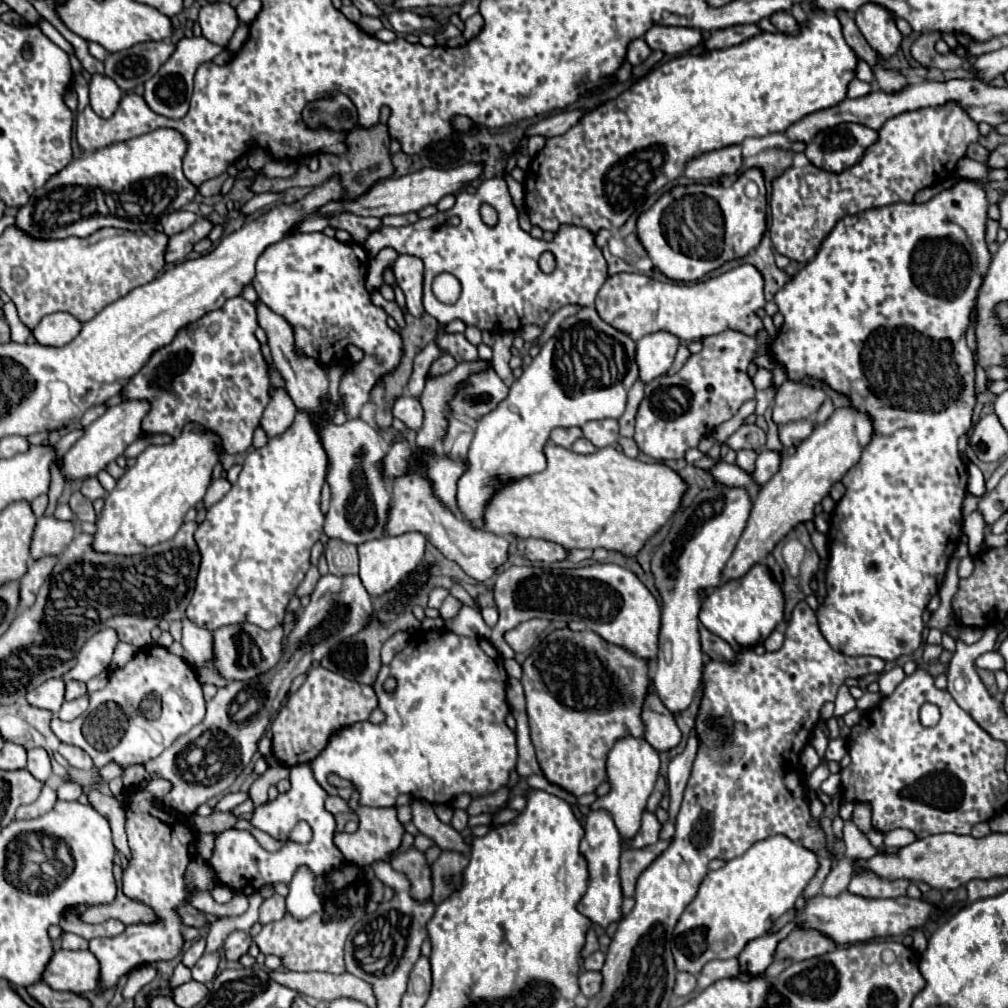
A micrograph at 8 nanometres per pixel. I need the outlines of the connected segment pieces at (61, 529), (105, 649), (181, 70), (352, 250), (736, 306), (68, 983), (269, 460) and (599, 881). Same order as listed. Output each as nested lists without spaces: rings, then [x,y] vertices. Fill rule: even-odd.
[[[43,516],[37,520],[33,540],[31,540],[31,558],[39,560],[45,556],[59,556],[73,538],[73,524],[57,520],[55,516]]]
[[[113,628],[93,634],[83,644],[83,650],[79,650],[79,658],[77,658],[75,668],[71,670],[71,674],[65,674],[63,680],[69,678],[69,680],[89,682],[93,676],[107,670],[117,644],[119,644],[119,638],[117,638],[117,630],[113,630]]]
[[[191,36],[191,38],[181,38],[175,46],[175,52],[171,54],[171,58],[161,64],[159,72],[155,76],[151,76],[147,82],[145,82],[145,92],[143,92],[143,98],[145,102],[149,104],[149,108],[161,116],[167,116],[167,118],[183,118],[189,110],[189,100],[191,100],[191,90],[193,90],[193,76],[195,76],[195,70],[207,62],[207,60],[213,60],[223,48],[213,44],[213,42],[207,42],[207,38],[203,36]]]
[[[313,232],[313,234],[293,234],[283,238],[281,242],[275,242],[275,246],[269,246],[259,256],[257,274],[253,278],[253,288],[257,290],[259,298],[275,314],[285,318],[287,324],[293,328],[293,342],[297,354],[313,358],[325,368],[347,364],[339,382],[339,394],[347,418],[359,418],[361,408],[369,402],[371,390],[377,386],[377,382],[383,376],[391,374],[403,358],[401,334],[387,326],[387,312],[371,302],[371,294],[365,288],[367,268],[369,268],[369,256],[363,244],[339,242],[335,238],[325,236],[323,232]],[[347,346],[361,348],[365,356],[359,362],[349,362]]]
[[[751,264],[733,268],[719,278],[692,284],[659,282],[645,274],[615,274],[607,278],[595,300],[601,320],[627,334],[633,342],[661,330],[685,342],[703,340],[709,334],[725,330],[755,334],[755,330],[763,328],[761,318],[755,314],[759,308],[765,308],[763,278]]]
[[[57,950],[47,964],[43,982],[53,990],[69,990],[77,994],[93,992],[101,980],[99,960],[89,950]]]
[[[297,412],[295,422],[285,434],[271,438],[263,448],[253,450],[247,456],[237,482],[207,510],[205,522],[195,530],[201,564],[195,594],[187,606],[187,618],[193,624],[211,632],[221,626],[245,622],[265,630],[283,624],[285,606],[309,570],[309,552],[323,534],[325,520],[321,512],[321,488],[325,484],[327,456],[311,420],[313,418],[309,414]]]
[[[595,810],[589,812],[585,822],[585,836],[581,840],[581,854],[585,856],[589,864],[589,884],[587,892],[579,904],[579,912],[585,914],[593,924],[599,924],[601,928],[607,928],[611,922],[619,922],[623,918],[623,892],[619,884],[619,830],[607,810]]]

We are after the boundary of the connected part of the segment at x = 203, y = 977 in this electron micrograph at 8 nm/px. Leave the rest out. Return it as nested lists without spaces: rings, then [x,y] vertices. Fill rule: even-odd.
[[[209,952],[209,954],[203,954],[197,964],[193,966],[193,980],[197,982],[211,982],[213,976],[217,974],[217,966],[219,966],[219,960],[221,960],[221,954],[219,952]]]

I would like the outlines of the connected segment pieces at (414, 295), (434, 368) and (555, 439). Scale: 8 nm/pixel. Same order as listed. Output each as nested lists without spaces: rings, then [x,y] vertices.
[[[401,254],[393,264],[393,274],[401,290],[407,298],[407,308],[413,316],[421,316],[423,304],[421,304],[421,292],[423,292],[423,262],[415,256]]]
[[[445,352],[439,360],[435,360],[433,364],[431,364],[431,370],[429,370],[429,374],[431,376],[441,376],[441,374],[447,374],[447,372],[451,372],[453,368],[457,366],[457,362]]]
[[[555,428],[551,432],[551,442],[557,446],[563,446],[563,448],[571,448],[573,442],[581,436],[583,436],[581,428]]]

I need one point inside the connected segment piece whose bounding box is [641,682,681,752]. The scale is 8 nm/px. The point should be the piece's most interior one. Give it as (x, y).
(661, 731)

